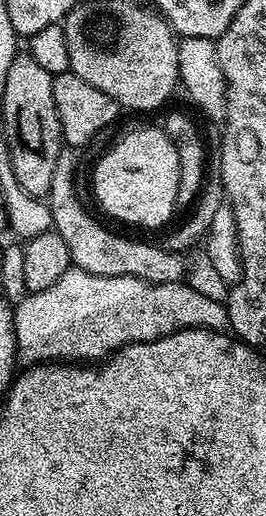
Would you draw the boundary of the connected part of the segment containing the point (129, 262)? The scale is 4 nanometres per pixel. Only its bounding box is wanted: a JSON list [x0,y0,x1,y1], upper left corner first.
[46,163,189,282]

